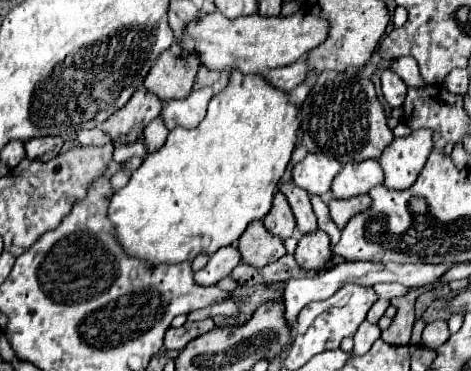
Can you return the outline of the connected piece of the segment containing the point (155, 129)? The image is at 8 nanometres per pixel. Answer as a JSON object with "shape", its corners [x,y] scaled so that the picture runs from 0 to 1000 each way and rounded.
{"shape":[[[342,321],[321,326],[321,332],[308,342],[308,353],[304,353],[304,385],[308,385],[308,396],[312,396],[312,412],[325,412],[325,407],[333,407],[338,396],[346,396],[355,364],[359,364],[359,353],[350,348],[350,337],[346,337]]]}

